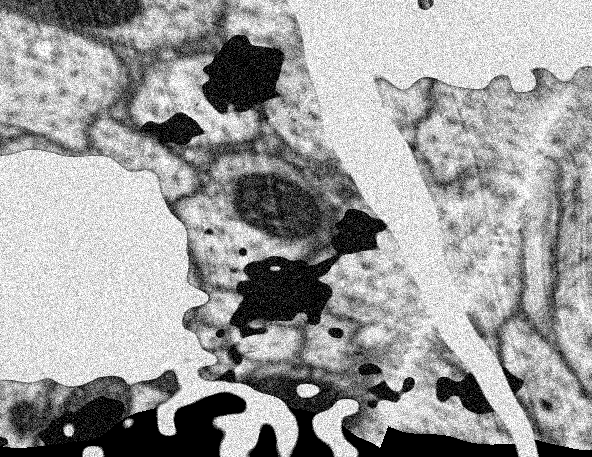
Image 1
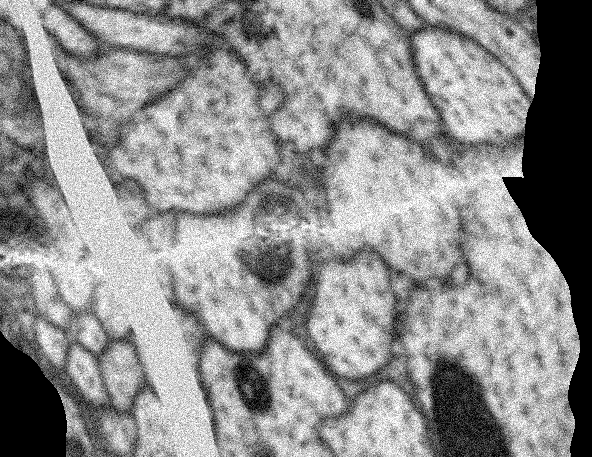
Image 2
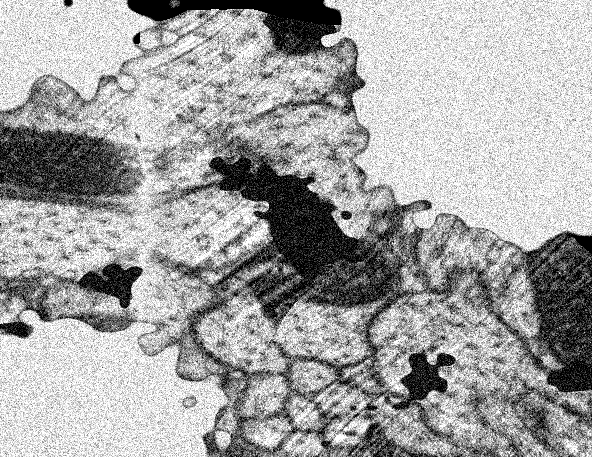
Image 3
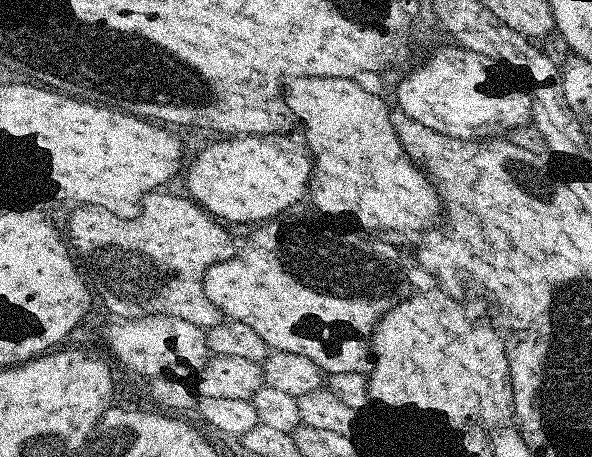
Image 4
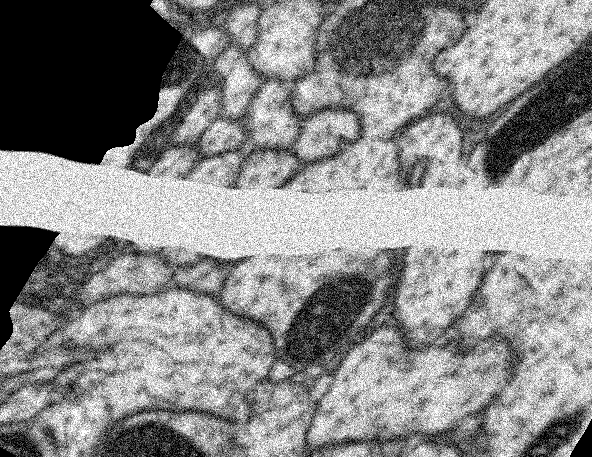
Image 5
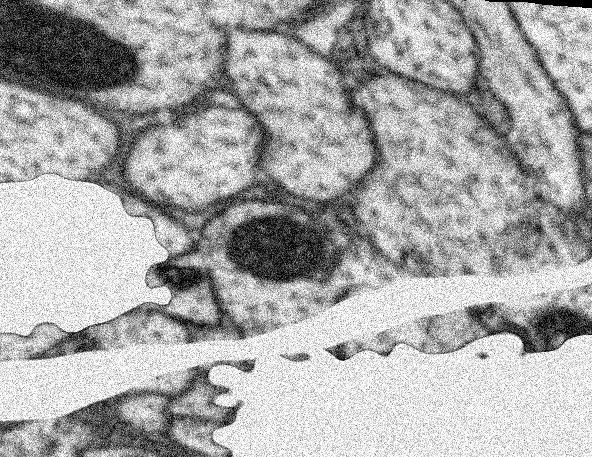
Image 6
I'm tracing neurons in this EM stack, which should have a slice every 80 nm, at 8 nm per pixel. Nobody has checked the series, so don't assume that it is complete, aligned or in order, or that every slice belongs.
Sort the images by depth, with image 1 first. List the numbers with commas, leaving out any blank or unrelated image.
1, 6, 2, 4, 3, 5

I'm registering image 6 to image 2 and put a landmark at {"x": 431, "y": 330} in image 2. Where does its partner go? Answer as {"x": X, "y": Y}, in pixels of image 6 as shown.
{"x": 191, "y": 81}

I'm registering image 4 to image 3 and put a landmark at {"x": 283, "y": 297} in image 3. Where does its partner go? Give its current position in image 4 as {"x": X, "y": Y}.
{"x": 321, "y": 258}

